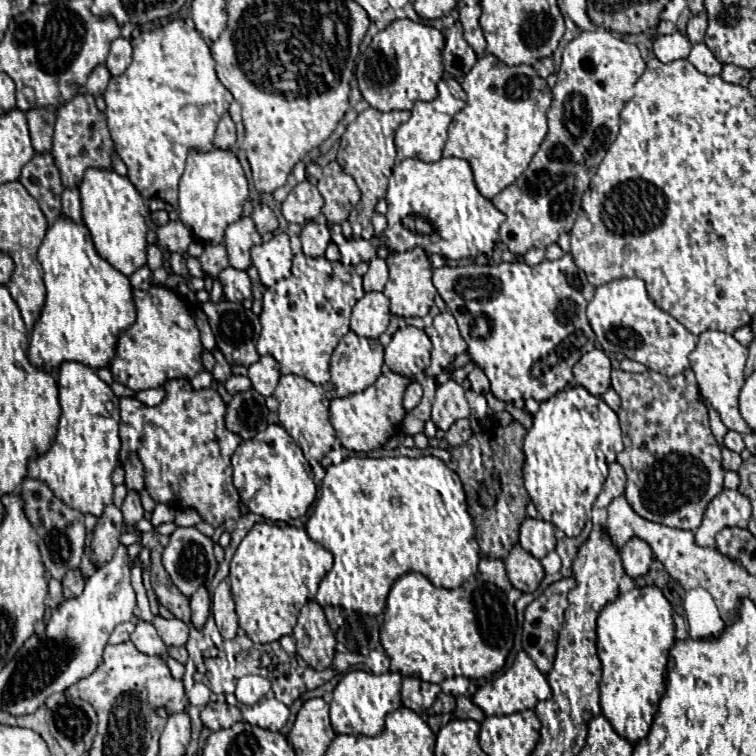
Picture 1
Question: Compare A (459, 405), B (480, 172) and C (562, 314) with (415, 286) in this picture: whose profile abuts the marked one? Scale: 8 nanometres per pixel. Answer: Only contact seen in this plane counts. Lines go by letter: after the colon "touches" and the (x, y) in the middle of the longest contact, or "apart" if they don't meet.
A: apart
B: apart
C: touches (432, 281)

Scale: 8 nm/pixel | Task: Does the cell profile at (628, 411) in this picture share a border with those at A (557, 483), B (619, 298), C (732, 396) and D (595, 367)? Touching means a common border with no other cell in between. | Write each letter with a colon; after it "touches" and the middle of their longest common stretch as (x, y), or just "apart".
A: touches (621, 437)
B: touches (667, 375)
C: touches (695, 378)
D: touches (610, 378)

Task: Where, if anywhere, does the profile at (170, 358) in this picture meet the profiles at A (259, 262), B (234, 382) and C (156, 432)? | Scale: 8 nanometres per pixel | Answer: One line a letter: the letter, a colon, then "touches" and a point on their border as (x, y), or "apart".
A: apart
B: apart
C: touches (175, 379)

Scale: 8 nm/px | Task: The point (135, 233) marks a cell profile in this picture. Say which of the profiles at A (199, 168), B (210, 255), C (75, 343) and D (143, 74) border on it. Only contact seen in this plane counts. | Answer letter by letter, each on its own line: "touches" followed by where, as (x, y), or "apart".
A: apart
B: apart
C: touches (98, 252)
D: touches (136, 188)

